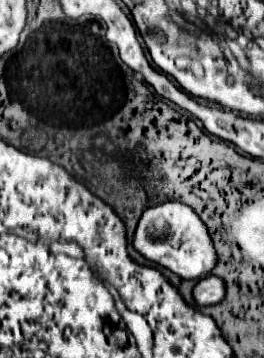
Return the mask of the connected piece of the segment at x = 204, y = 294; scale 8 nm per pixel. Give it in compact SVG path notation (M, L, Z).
M208 275L208 277L202 277L194 285L192 295L194 295L194 301L200 307L202 305L210 305L210 303L218 303L220 299L224 299L224 285L214 275Z

